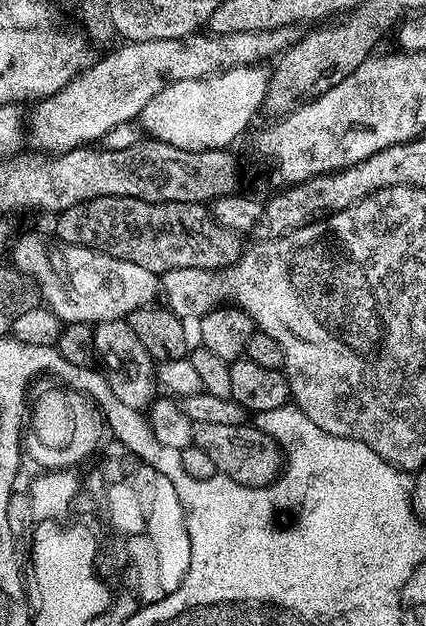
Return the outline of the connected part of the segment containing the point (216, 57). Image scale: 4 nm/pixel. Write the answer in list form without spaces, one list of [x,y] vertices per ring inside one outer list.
[[[295,24],[261,32],[201,35],[125,42],[120,45],[122,48],[107,53],[102,60],[94,59],[63,90],[36,105],[37,110],[31,114],[31,136],[37,139],[41,147],[38,149],[56,154],[104,141],[115,126],[136,121],[143,106],[159,90],[180,80],[198,80],[214,72],[226,72],[235,65],[268,61],[268,56],[273,58],[283,53],[301,37]]]

